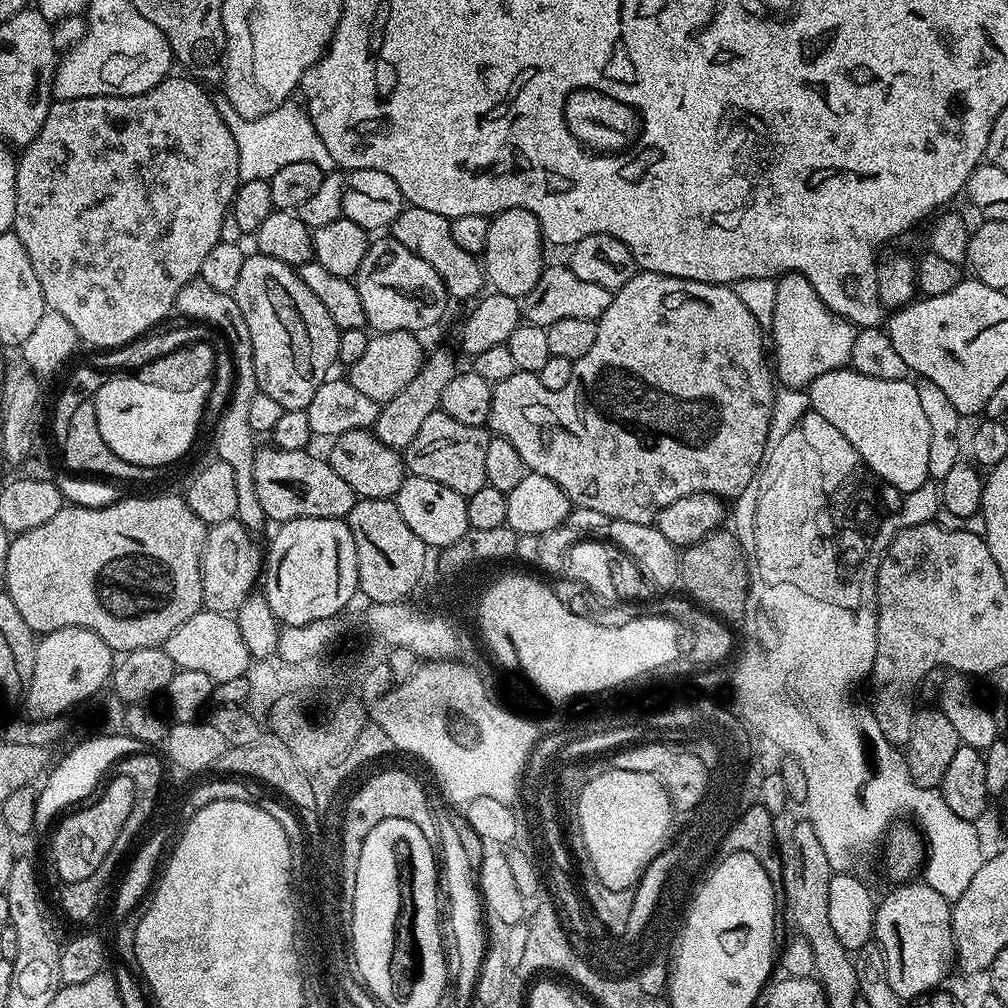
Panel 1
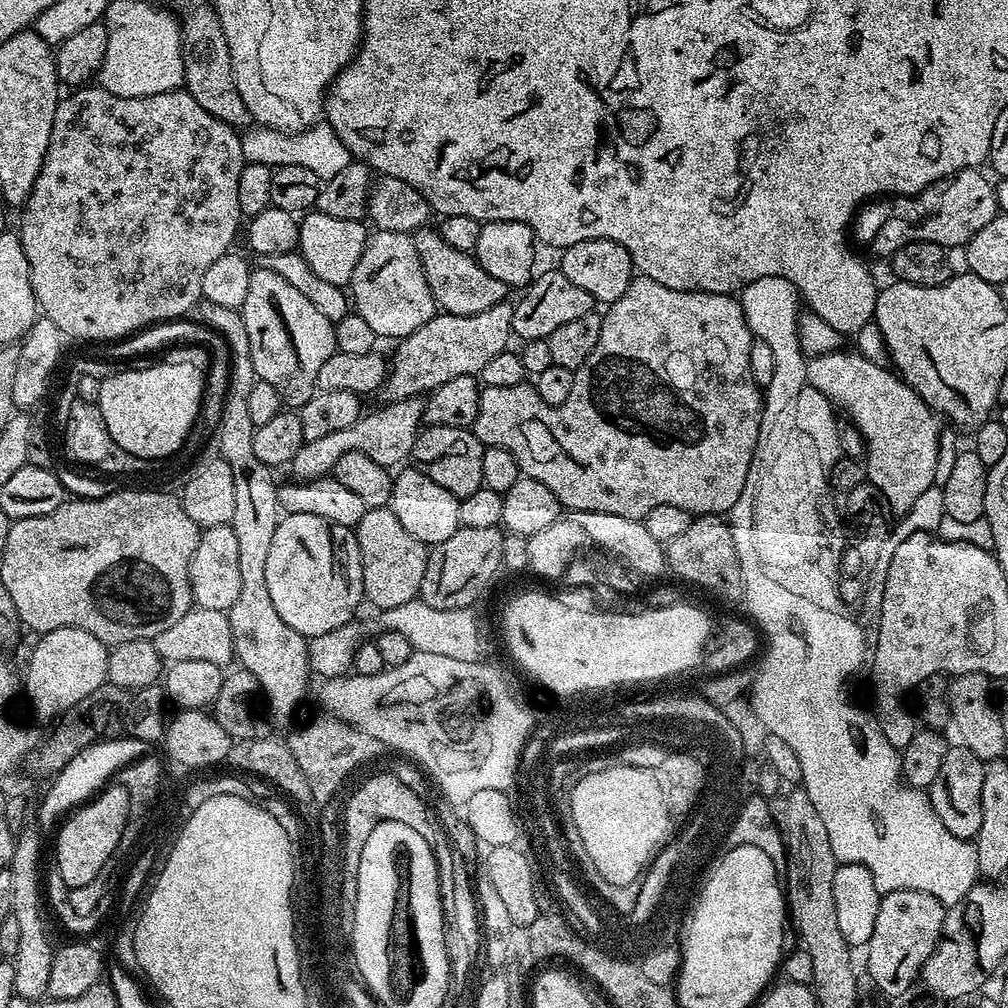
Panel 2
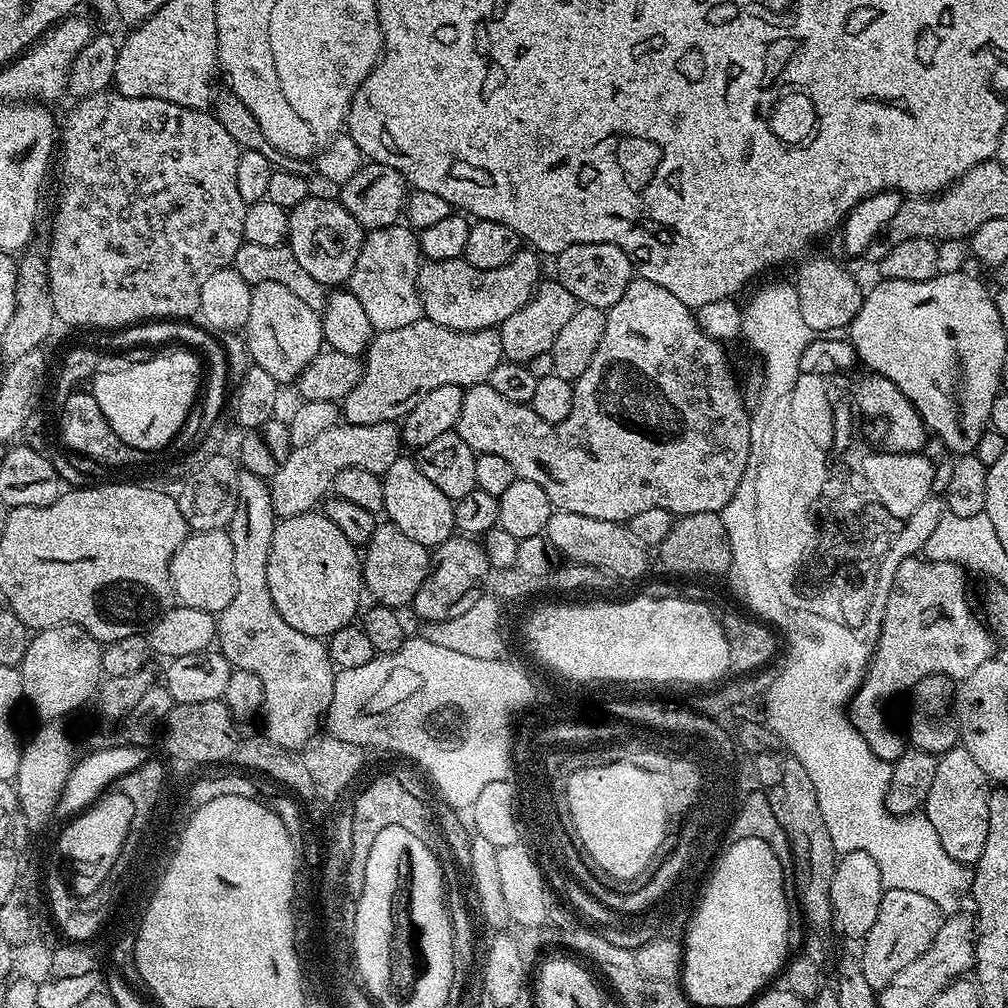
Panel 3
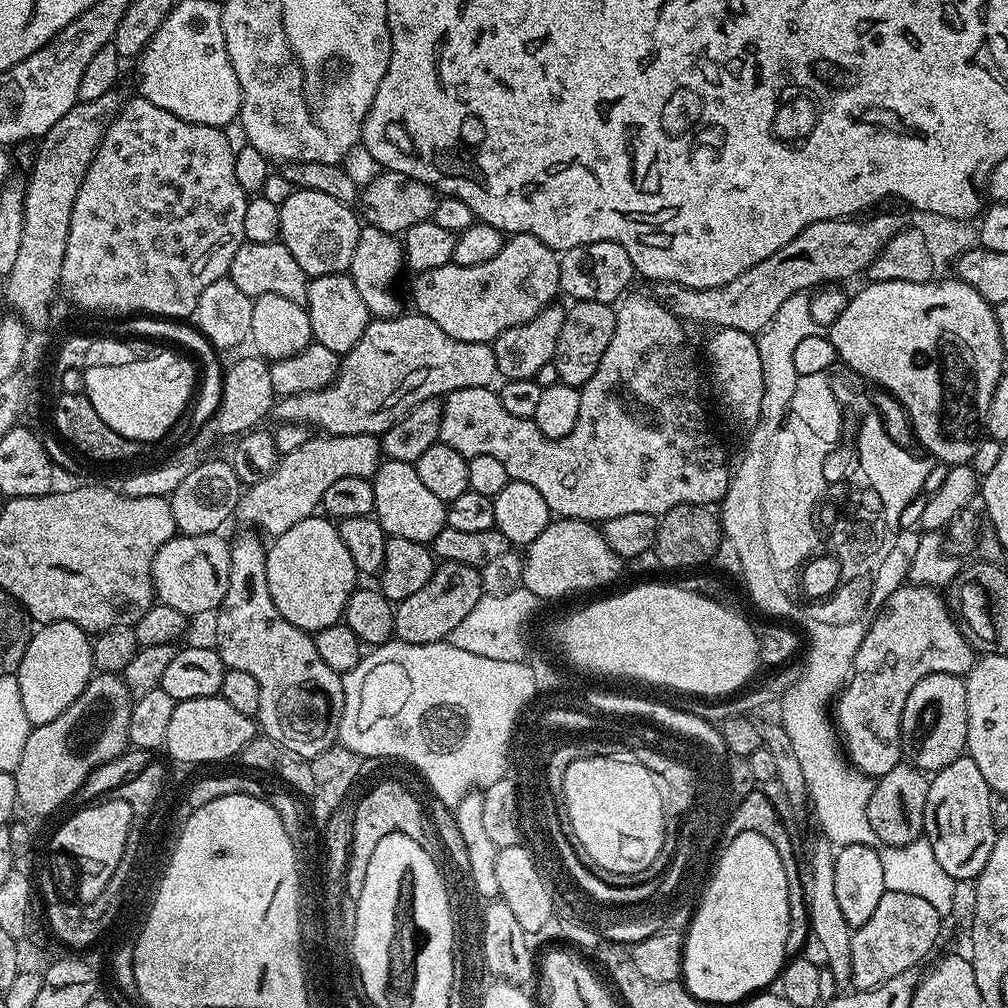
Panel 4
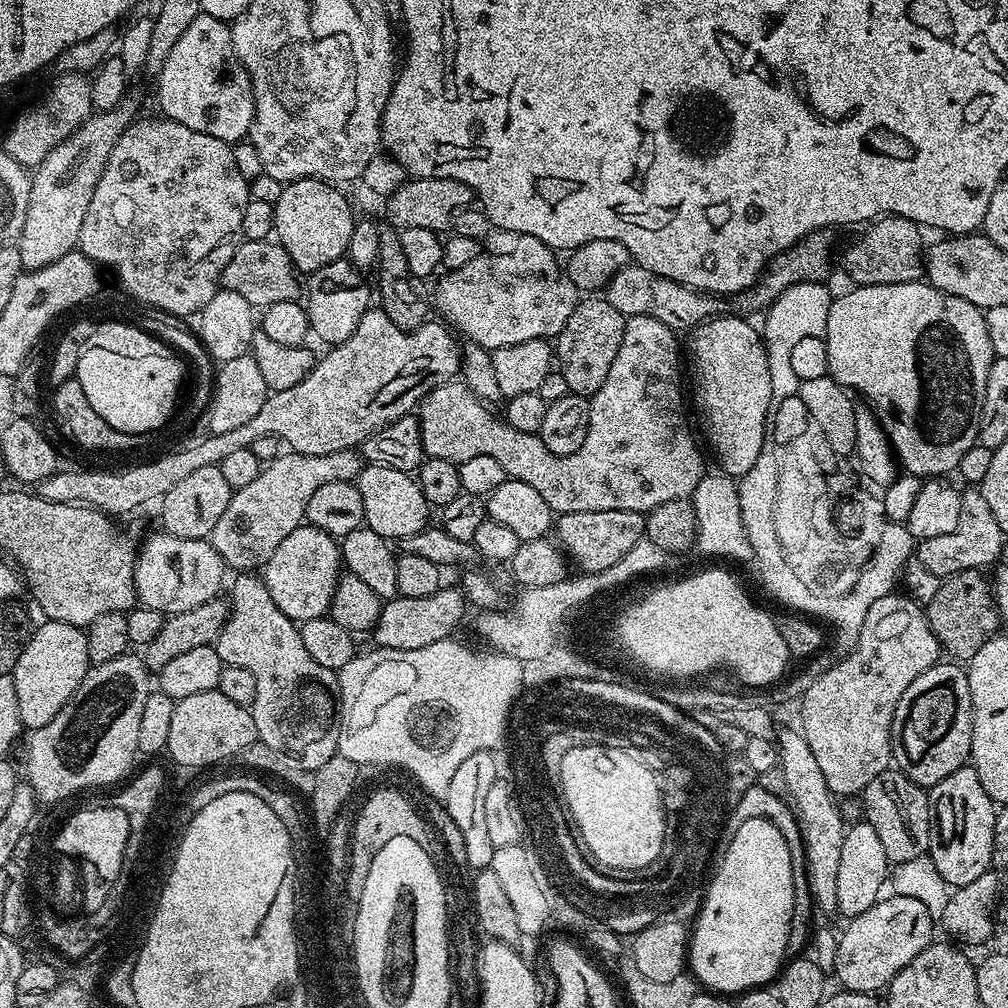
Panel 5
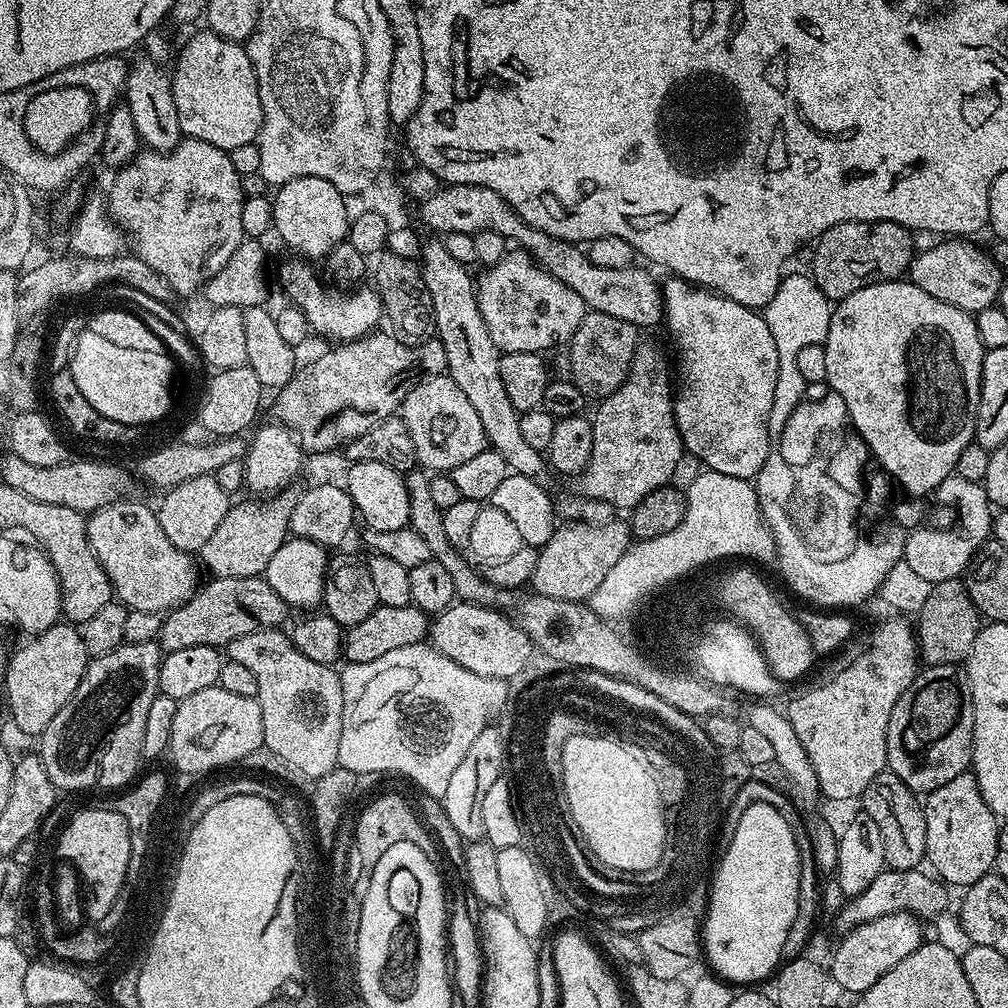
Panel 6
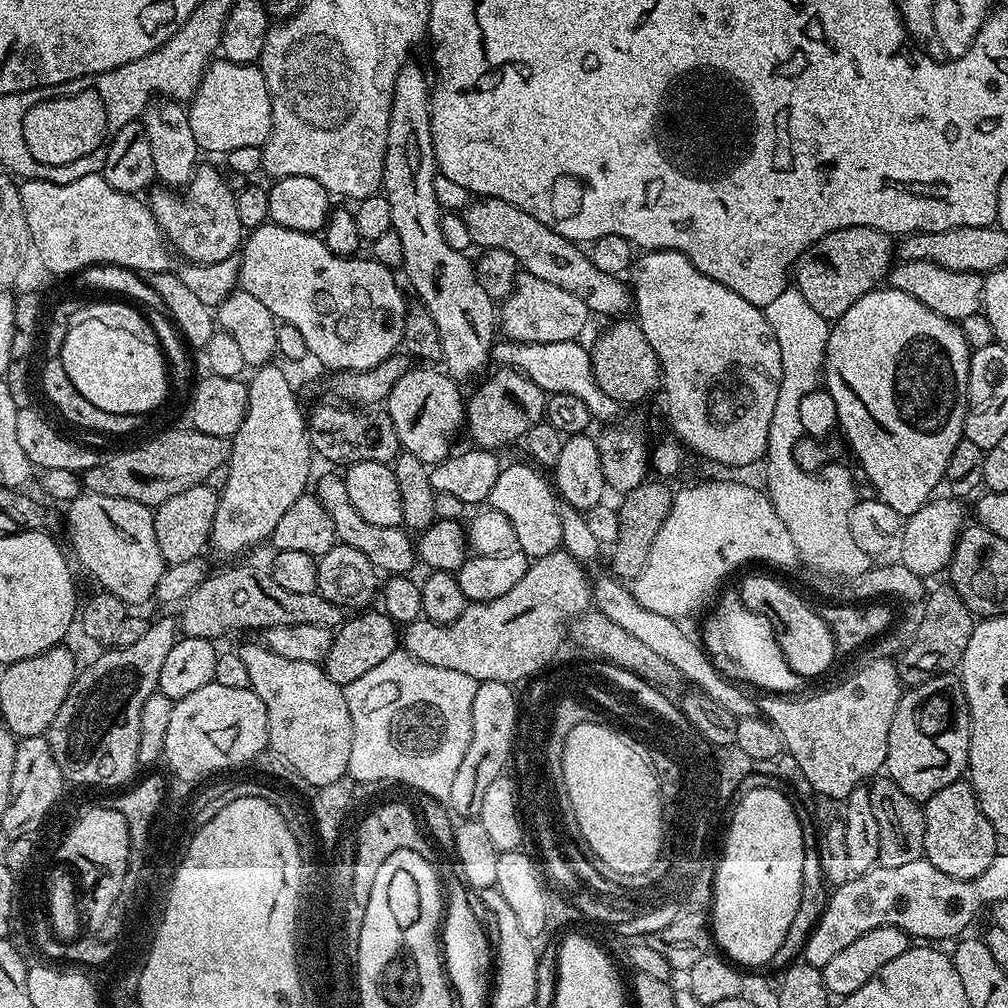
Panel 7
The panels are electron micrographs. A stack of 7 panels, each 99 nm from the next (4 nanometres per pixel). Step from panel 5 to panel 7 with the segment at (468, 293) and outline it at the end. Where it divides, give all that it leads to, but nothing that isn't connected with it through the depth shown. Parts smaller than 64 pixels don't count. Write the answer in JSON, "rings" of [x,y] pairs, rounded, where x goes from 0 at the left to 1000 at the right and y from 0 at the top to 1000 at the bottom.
{"rings":[[[517,269],[513,273],[512,285],[494,306],[494,321],[497,326],[500,324],[499,332],[505,337],[526,339],[527,341],[562,339],[563,337],[572,336],[576,332],[574,329],[582,323],[583,316],[585,316],[583,305],[573,296],[569,296],[569,292],[557,288],[554,284],[541,280],[538,276],[530,276],[530,272],[522,269]]]}

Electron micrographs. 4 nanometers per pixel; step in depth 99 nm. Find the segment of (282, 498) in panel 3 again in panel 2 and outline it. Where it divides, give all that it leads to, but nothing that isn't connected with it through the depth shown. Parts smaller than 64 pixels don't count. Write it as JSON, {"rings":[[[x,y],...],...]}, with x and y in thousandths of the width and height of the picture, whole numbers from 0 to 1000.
{"rings":[[[408,393],[402,397],[381,399],[378,405],[373,405],[370,409],[362,408],[355,415],[355,419],[351,419],[351,423],[343,423],[343,427],[331,427],[331,431],[303,437],[296,450],[292,450],[288,467],[294,471],[291,473],[298,478],[316,476],[324,473],[329,467],[331,458],[335,458],[335,454],[339,454],[339,450],[344,448],[363,450],[363,454],[371,454],[375,462],[386,466],[392,465],[408,453],[409,443],[417,434],[420,421],[421,397],[418,394]]]}

